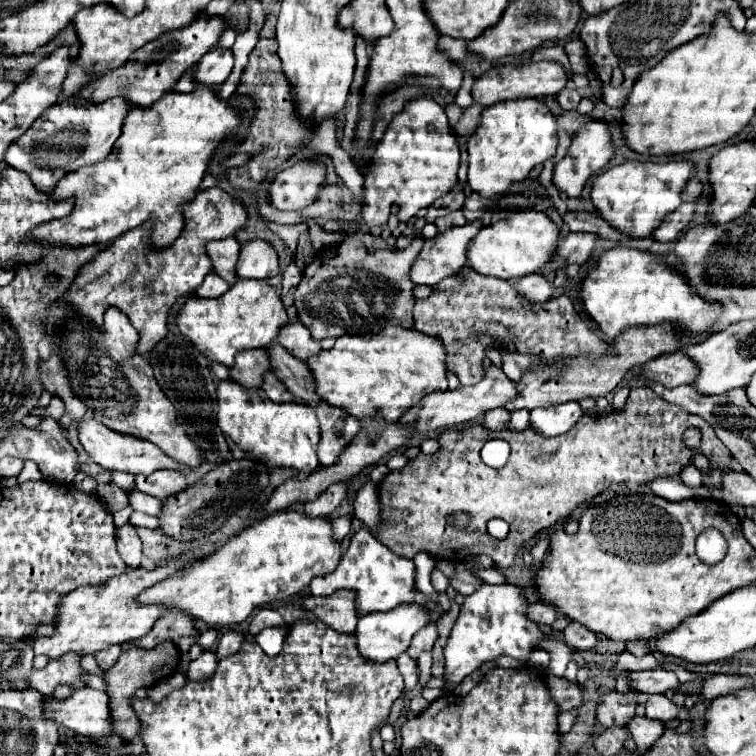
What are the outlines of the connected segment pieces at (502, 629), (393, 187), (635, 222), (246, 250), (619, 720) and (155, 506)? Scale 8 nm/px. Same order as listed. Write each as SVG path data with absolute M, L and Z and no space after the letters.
M506 583L506 585L484 585L484 587L480 587L474 595L466 597L464 605L460 607L460 617L458 617L458 621L454 623L452 633L450 633L450 637L448 637L448 643L446 643L446 647L444 647L444 657L446 657L446 673L444 673L444 679L448 681L450 691L452 691L466 675L474 673L482 663L494 661L494 659L500 657L500 655L510 655L510 657L514 657L514 659L518 659L518 661L524 661L524 663L528 661L528 657L530 657L534 645L544 637L544 635L538 631L536 623L528 619L528 615L526 615L528 607L530 607L530 603L528 603L528 599L526 599L526 589L520 587L520 585L508 585L508 583Z
M420 97L406 103L406 113L408 115L400 113L394 117L390 129L386 129L384 137L378 141L370 157L370 167L364 173L366 207L362 209L362 217L368 227L384 225L392 205L400 207L400 221L408 221L416 211L430 207L458 183L460 145L446 119L444 107L434 99Z
M626 161L606 169L594 179L592 203L596 205L598 213L606 221L610 221L616 229L632 237L646 237L660 225L664 215L680 207L682 191L686 189L694 171L696 165L692 161L668 161L668 163L646 161L642 165L640 161Z
M254 239L242 245L236 273L242 279L268 279L270 275L280 275L280 261L276 249L262 239Z
M614 691L602 697L596 715L600 725L604 725L606 729L626 727L628 721L634 717L634 709L636 709L636 703L632 703L626 695Z
M134 489L130 493L130 507L134 511L140 511L140 513L146 513L146 515L158 517L162 513L162 509L164 509L164 501L156 499L156 497L148 497L148 495L140 493L138 489Z

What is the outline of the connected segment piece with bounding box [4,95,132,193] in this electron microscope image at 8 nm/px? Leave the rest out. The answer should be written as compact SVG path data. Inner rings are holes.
M72 95L66 97L62 103L56 103L48 107L40 119L36 119L36 125L24 133L24 137L16 139L8 153L4 155L4 161L20 171L26 171L34 185L42 189L44 193L52 193L56 183L70 171L98 163L100 159L106 159L106 155L112 151L116 139L120 137L124 119L130 113L128 101L124 97L114 97L104 103L94 101L72 101Z

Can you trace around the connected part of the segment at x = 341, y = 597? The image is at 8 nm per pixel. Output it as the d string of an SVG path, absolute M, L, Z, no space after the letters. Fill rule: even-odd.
M332 593L328 597L306 597L304 607L314 611L316 617L338 633L354 633L358 623L356 597L352 593Z

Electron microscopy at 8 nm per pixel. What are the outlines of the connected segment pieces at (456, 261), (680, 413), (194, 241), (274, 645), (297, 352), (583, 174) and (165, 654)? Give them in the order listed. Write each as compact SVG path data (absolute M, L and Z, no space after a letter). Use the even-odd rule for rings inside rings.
M474 221L464 227L450 227L428 239L412 265L410 279L418 285L436 285L456 275L466 265L464 253L468 253L468 241L472 241L482 227L480 221Z
M634 387L626 405L620 411L612 411L608 415L586 413L564 435L540 437L540 433L532 433L532 429L490 431L484 425L468 425L462 429L442 431L438 441L438 453L420 453L404 469L390 471L378 485L382 527L376 533L376 537L400 557L410 559L418 551L426 551L436 559L460 563L474 555L488 555L492 557L498 569L510 567L522 545L530 541L536 533L556 525L558 521L564 521L574 509L578 509L584 503L590 503L594 497L602 495L608 489L638 489L658 477L680 477L682 467L692 465L692 457L696 453L706 455L710 463L718 469L724 469L724 465L732 463L728 447L716 437L714 429L710 429L710 425L702 417L662 401L648 387ZM688 427L702 429L702 445L694 451L680 445L680 437ZM486 439L504 439L510 443L512 453L502 469L486 467L486 463L480 459L480 449L486 443ZM494 517L500 517L510 525L510 533L506 539L496 539L488 533L486 523Z
M218 187L198 191L188 209L190 211L184 233L170 247L156 249L154 245L150 245L152 221L146 221L142 227L136 227L112 241L112 245L102 249L94 261L82 265L78 277L70 287L70 293L60 305L50 309L48 319L52 321L52 325L56 327L64 321L66 307L78 309L82 317L88 317L90 321L100 325L106 307L114 305L128 315L130 323L136 329L140 329L138 353L146 353L158 341L162 341L168 333L166 317L170 307L180 295L192 293L212 271L212 261L206 253L208 241L234 237L236 231L240 231L248 223L246 205Z
M282 625L282 627L270 627L270 629L260 631L260 633L256 635L256 641L258 641L258 645L264 649L264 653L266 653L268 657L274 657L274 655L280 653L286 633L288 633L286 625Z
M300 321L284 325L276 341L302 363L308 363L308 357L314 357L316 353L322 351L322 345L310 335L310 331Z
M590 119L580 131L578 137L574 135L572 145L568 149L568 155L556 163L552 183L558 187L558 191L564 191L568 197L578 199L584 191L586 181L596 175L602 167L610 163L610 159L616 155L616 147L612 143L612 133L610 133L610 123L606 119Z
M158 645L156 649L140 649L140 647L130 647L120 655L114 667L110 667L106 681L108 681L108 695L110 695L110 705L112 705L112 717L114 717L114 733L118 733L124 741L132 741L140 733L140 719L136 717L136 711L132 709L132 697L138 689L150 689L156 681L172 675L178 663L178 649L170 649Z

